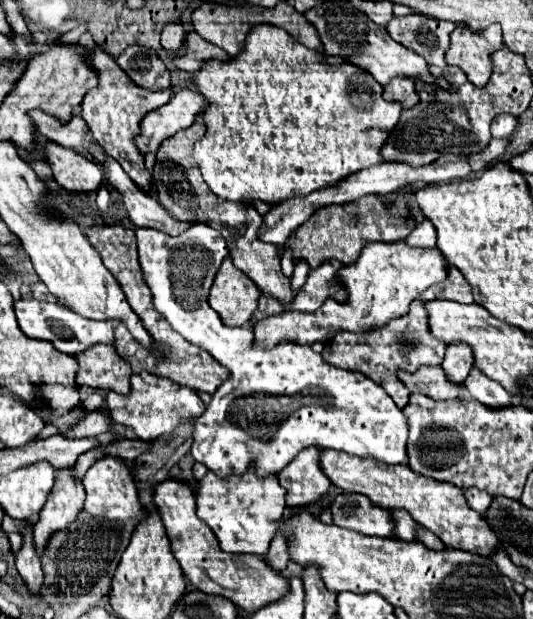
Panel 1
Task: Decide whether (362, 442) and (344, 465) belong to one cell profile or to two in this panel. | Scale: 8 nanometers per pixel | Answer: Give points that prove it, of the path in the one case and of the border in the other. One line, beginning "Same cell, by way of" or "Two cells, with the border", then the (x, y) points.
Two cells, with the border (322, 449), (333, 449), (336, 451), (347, 452), (348, 455), (372, 457), (372, 459), (382, 460), (385, 464), (406, 464)

